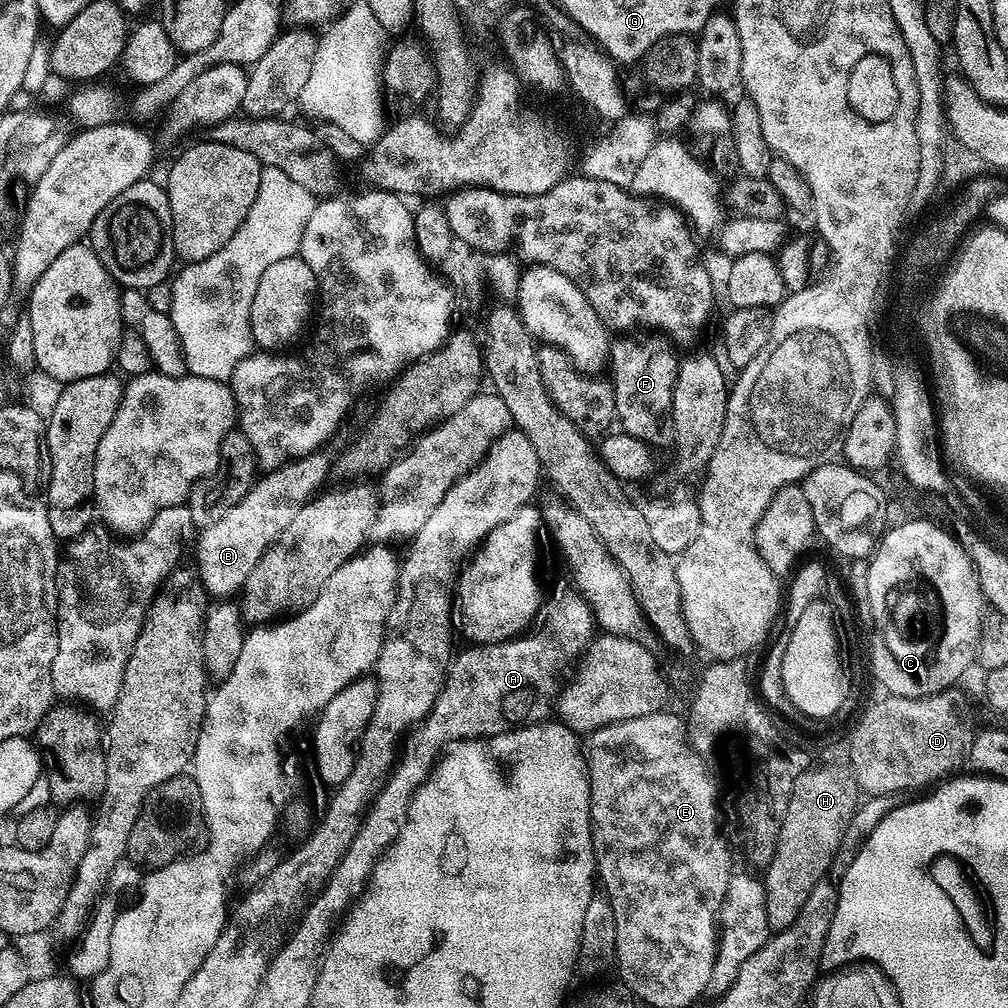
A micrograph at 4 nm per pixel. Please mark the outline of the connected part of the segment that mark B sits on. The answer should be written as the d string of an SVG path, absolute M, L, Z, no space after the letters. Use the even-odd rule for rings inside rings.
M324 454L290 460L280 468L265 471L238 506L230 506L214 526L203 529L195 537L194 545L195 571L205 593L209 597L220 596L216 598L232 598L235 592L237 595L246 578L250 578L250 570L258 566L264 551L279 538L286 526L290 526L290 522L294 522L298 510L302 510L325 487L324 479L329 479L329 476L330 460Z

